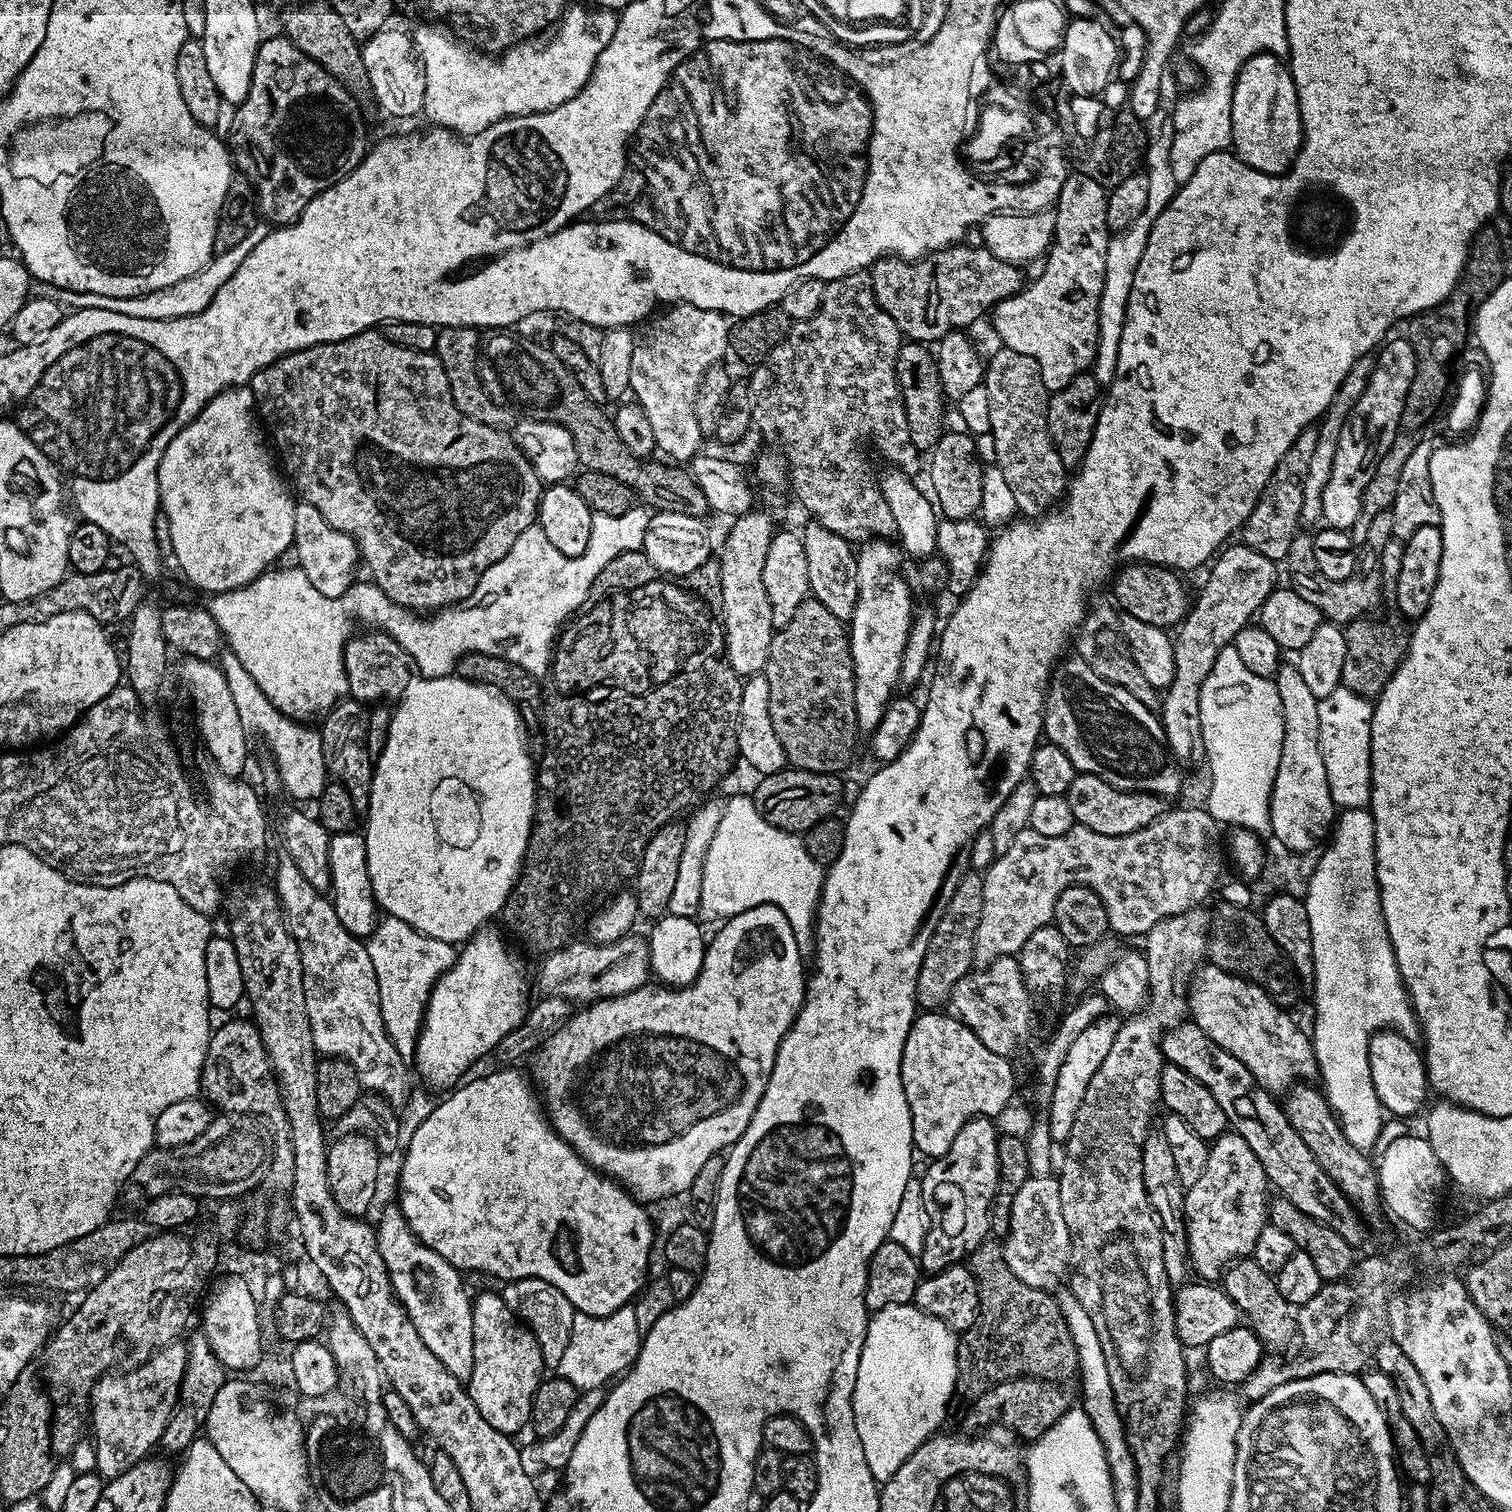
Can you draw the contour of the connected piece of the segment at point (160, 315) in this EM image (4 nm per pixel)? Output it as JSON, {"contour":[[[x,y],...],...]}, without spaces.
{"contour":[[[258,222],[250,230],[250,234],[246,234],[246,238],[242,238],[242,242],[238,242],[238,246],[213,255],[202,271],[182,282],[174,282],[174,286],[166,286],[162,290],[154,290],[150,294],[142,294],[134,298],[106,298],[102,294],[78,292],[74,296],[75,307],[114,310],[114,314],[126,314],[129,318],[146,318],[147,320],[173,320],[174,318],[186,318],[190,314],[198,314],[202,310],[206,310],[206,306],[210,306],[214,294],[218,294],[218,290],[222,290],[223,284],[233,276],[234,270],[238,270],[238,266],[242,266],[242,262],[246,262],[246,254],[250,254],[250,250],[254,250],[254,246],[258,246],[258,242],[262,242],[262,238],[266,238],[269,231],[267,223]]]}

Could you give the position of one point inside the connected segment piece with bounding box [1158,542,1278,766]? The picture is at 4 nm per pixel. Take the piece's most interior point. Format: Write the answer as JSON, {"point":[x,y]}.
{"point":[1240,580]}

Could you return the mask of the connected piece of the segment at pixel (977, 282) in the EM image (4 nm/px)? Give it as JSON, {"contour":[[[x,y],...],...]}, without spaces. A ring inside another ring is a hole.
{"contour":[[[961,242],[919,260],[881,256],[872,263],[870,279],[881,310],[894,318],[909,341],[938,342],[948,332],[967,329],[976,318],[995,308],[999,300],[1016,295],[1026,284],[1020,272],[1017,265],[994,258],[988,248],[971,248],[968,242]]]}

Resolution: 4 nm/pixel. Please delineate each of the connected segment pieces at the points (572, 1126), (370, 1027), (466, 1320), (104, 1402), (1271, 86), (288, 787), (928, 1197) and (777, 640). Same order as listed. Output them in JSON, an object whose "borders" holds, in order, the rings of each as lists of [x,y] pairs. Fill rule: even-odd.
{"borders":[[[[773,904],[754,906],[725,920],[720,933],[707,945],[702,970],[693,984],[655,986],[656,988],[645,986],[609,1000],[597,1000],[573,1011],[572,1016],[556,1028],[531,1057],[530,1080],[542,1097],[542,1107],[553,1130],[590,1167],[595,1168],[601,1176],[615,1180],[637,1200],[649,1202],[648,1200],[668,1200],[671,1196],[683,1197],[694,1182],[698,1170],[702,1170],[706,1158],[721,1155],[731,1148],[744,1133],[746,1126],[750,1126],[750,1118],[754,1118],[754,1110],[764,1096],[768,1079],[774,1070],[778,1046],[784,1035],[792,1029],[796,1015],[804,1005],[806,968],[804,972],[804,960],[800,956],[803,956],[802,949],[798,946],[794,930],[790,930],[786,914],[782,914],[782,910],[778,910],[778,906]]],[[[286,854],[281,855],[281,860],[276,864],[276,881],[274,881],[274,887],[276,896],[280,900],[280,911],[284,914],[284,921],[288,923],[288,929],[294,938],[294,942],[298,942],[298,954],[302,958],[302,986],[306,994],[306,1014],[310,1018],[310,1034],[312,1035],[312,1041],[314,1042],[317,1053],[324,1058],[335,1058],[350,1062],[350,1066],[354,1066],[354,1070],[358,1074],[361,1089],[367,1090],[372,1094],[376,1093],[384,1096],[393,1105],[400,1106],[400,1103],[404,1100],[404,1095],[408,1092],[409,1065],[400,1057],[398,1050],[392,1045],[392,1039],[388,1037],[388,1031],[384,1028],[380,999],[378,998],[378,978],[374,974],[374,962],[370,962],[367,943],[354,934],[347,932],[345,926],[342,926],[342,922],[338,920],[338,914],[335,913],[331,899],[314,886],[310,886],[310,882],[306,882],[306,878],[302,878],[302,870],[298,870],[298,866],[294,866],[294,862]]],[[[392,1206],[380,1216],[380,1224],[375,1225],[376,1245],[384,1259],[392,1289],[400,1299],[400,1305],[406,1310],[410,1322],[414,1322],[414,1330],[418,1330],[418,1338],[426,1342],[430,1354],[438,1358],[444,1369],[454,1374],[462,1382],[467,1381],[468,1375],[474,1366],[474,1322],[472,1321],[472,1300],[464,1289],[462,1273],[446,1258],[442,1258],[434,1250],[426,1247],[410,1230],[406,1218],[401,1214],[399,1207]]],[[[173,1342],[160,1348],[137,1368],[113,1370],[97,1380],[90,1393],[90,1433],[96,1445],[96,1471],[105,1481],[118,1478],[159,1445],[180,1402],[188,1345]]],[[[1259,52],[1243,64],[1236,75],[1230,118],[1230,148],[1246,166],[1262,174],[1282,176],[1295,164],[1304,143],[1304,131],[1292,69],[1281,57]]],[[[221,649],[218,666],[223,670],[223,676],[230,687],[244,730],[264,736],[264,742],[276,764],[274,768],[281,786],[283,784],[285,790],[296,800],[317,801],[330,778],[319,731],[301,721],[292,720],[277,710],[231,649]]],[[[976,1116],[950,1142],[950,1150],[942,1157],[933,1159],[920,1180],[922,1186],[922,1202],[928,1215],[926,1242],[922,1246],[918,1263],[925,1273],[931,1274],[946,1270],[952,1264],[967,1261],[977,1246],[989,1239],[992,1227],[992,1202],[998,1195],[1000,1175],[998,1174],[998,1142],[1001,1133],[991,1119],[986,1116]]],[[[814,598],[804,600],[802,606],[798,606],[798,610],[794,610],[794,618],[790,618],[790,622],[786,622],[786,626],[773,635],[770,654],[762,674],[768,680],[770,686],[770,694],[768,695],[770,722],[774,722],[774,734],[778,734],[778,742],[782,742],[782,746],[786,750],[788,764],[793,768],[801,768],[807,772],[843,773],[843,768],[851,762],[852,755],[856,752],[856,732],[858,733],[856,723],[856,675],[852,669],[850,636],[846,631],[845,621],[834,618],[834,614],[830,614],[830,610],[826,610],[826,606],[822,606],[822,602],[818,602]]]]}

